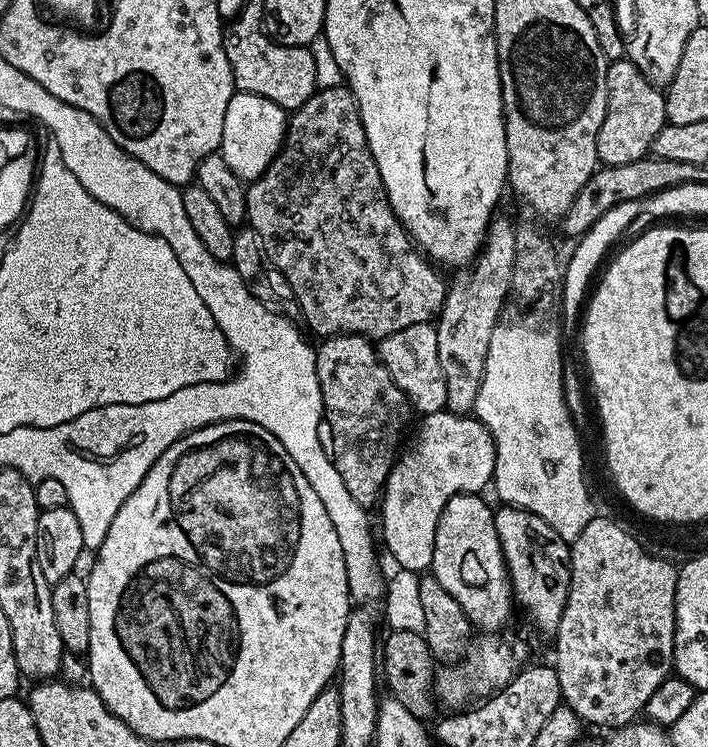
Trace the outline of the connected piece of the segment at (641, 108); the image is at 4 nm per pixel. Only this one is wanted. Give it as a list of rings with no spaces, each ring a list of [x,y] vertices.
[[[635,59],[613,60],[606,74],[608,87],[608,105],[606,118],[598,130],[596,159],[604,166],[622,166],[626,162],[638,162],[652,151],[654,138],[662,130],[668,119],[664,105],[665,93],[655,84],[651,84],[640,72]]]

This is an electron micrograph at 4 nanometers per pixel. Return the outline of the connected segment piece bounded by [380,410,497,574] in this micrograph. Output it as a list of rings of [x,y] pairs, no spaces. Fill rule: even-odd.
[[[447,410],[423,415],[414,438],[408,448],[405,447],[396,459],[395,466],[387,476],[387,486],[380,503],[382,510],[382,534],[384,542],[392,554],[396,566],[420,574],[427,571],[435,560],[434,536],[437,534],[437,522],[450,498],[459,495],[479,495],[493,481],[496,472],[497,452],[493,436],[488,428],[476,417],[454,413]]]

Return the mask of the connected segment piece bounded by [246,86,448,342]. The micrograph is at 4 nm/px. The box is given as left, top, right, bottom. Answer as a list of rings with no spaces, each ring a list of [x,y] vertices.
[[[347,86],[338,88],[317,88],[302,107],[291,113],[288,128],[284,132],[284,141],[270,166],[257,180],[251,181],[246,188],[247,227],[258,230],[258,238],[262,238],[263,255],[284,275],[300,312],[304,315],[303,323],[308,323],[309,333],[317,332],[317,337],[327,338],[347,334],[349,336],[367,336],[379,342],[390,334],[398,334],[398,330],[406,330],[406,326],[418,326],[435,321],[439,316],[444,299],[448,293],[446,280],[440,277],[441,269],[414,243],[404,229],[404,224],[396,217],[396,212],[388,201],[388,192],[384,189],[382,174],[378,174],[378,166],[374,162],[374,154],[368,145],[366,130],[360,121],[360,107],[356,104],[354,94]]]

